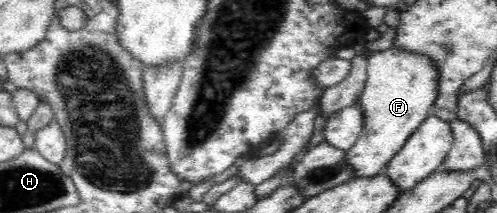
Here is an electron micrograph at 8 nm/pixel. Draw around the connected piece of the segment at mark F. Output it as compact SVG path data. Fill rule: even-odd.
M390 47L367 55L367 80L358 97L364 114L364 125L357 142L346 150L345 162L354 169L353 178L374 177L390 163L390 159L404 147L413 131L433 112L433 105L438 95L439 71L427 55L416 55L411 51L400 51Z

